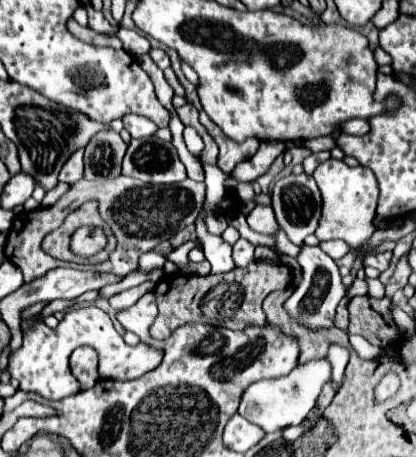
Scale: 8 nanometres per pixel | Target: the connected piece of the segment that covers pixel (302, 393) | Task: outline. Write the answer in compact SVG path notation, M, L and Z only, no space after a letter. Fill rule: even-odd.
M326 358L308 362L306 366L296 366L296 370L292 370L286 378L254 382L244 392L238 414L242 414L246 420L262 426L264 432L278 432L286 426L298 426L308 416L310 408L314 408L320 388L328 380L330 380L330 364Z

